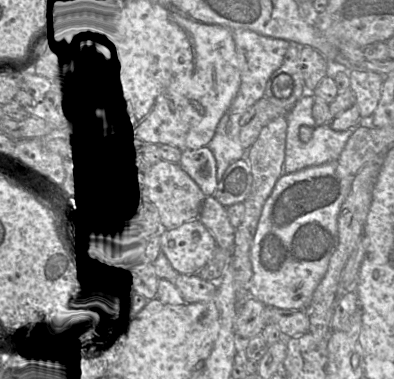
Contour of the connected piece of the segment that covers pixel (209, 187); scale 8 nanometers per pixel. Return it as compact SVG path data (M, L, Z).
M207 146L182 151L179 166L196 182L206 197L217 187L217 166Z

